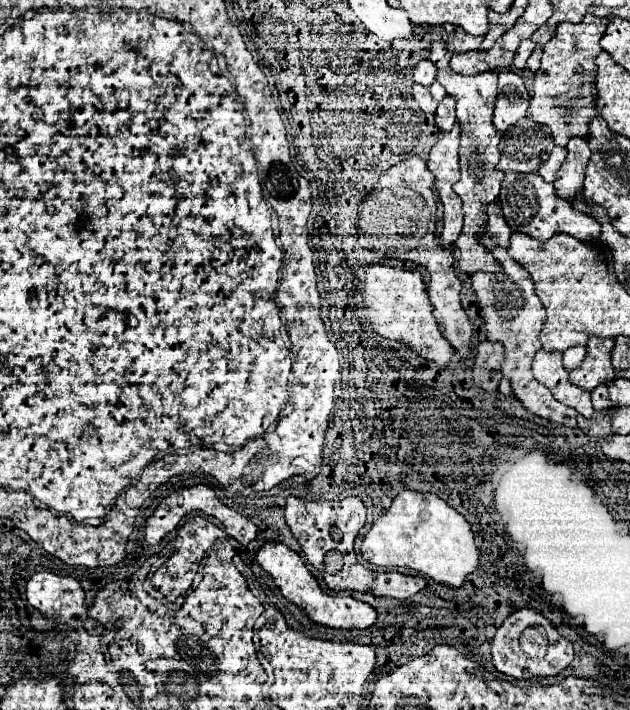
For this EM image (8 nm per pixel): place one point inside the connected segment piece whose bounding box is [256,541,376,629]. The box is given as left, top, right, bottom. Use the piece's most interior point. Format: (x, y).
(297, 584)

